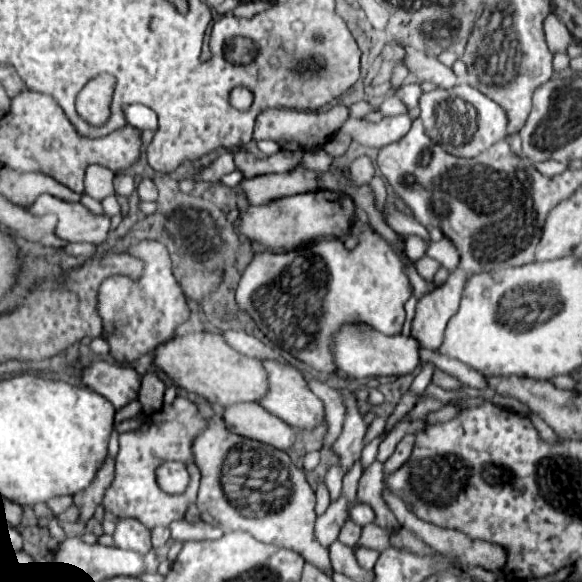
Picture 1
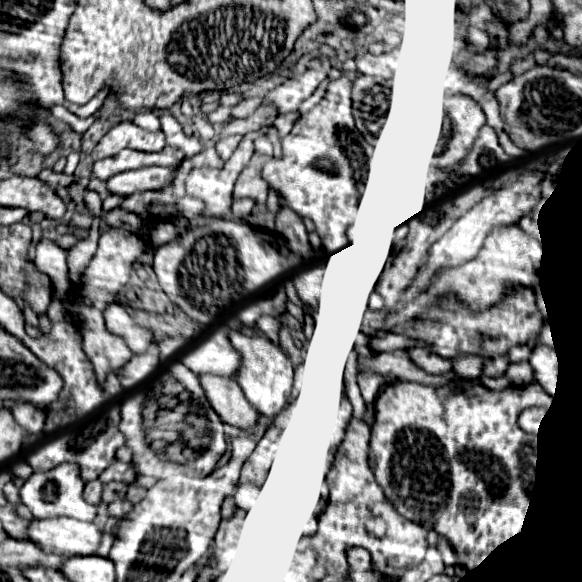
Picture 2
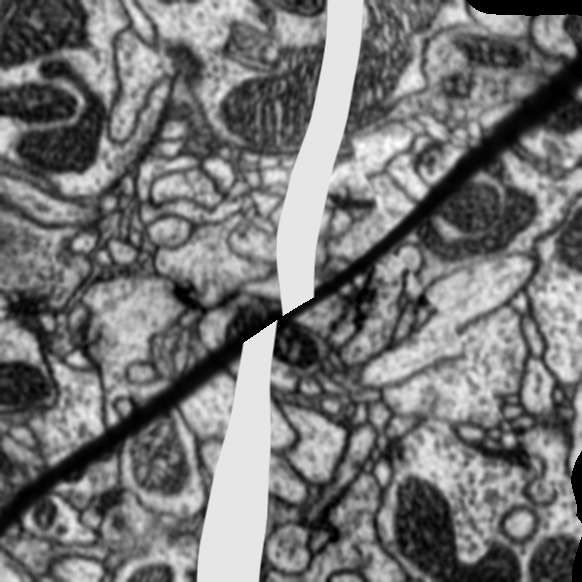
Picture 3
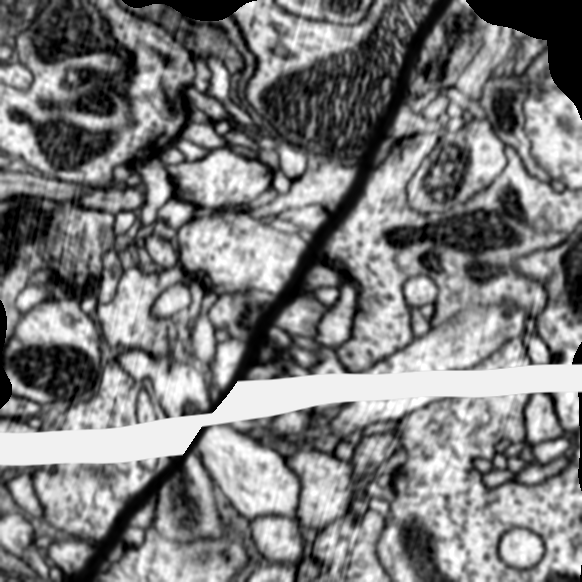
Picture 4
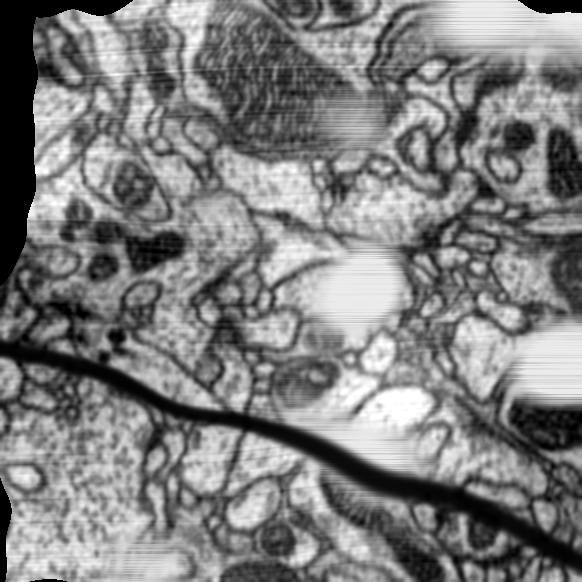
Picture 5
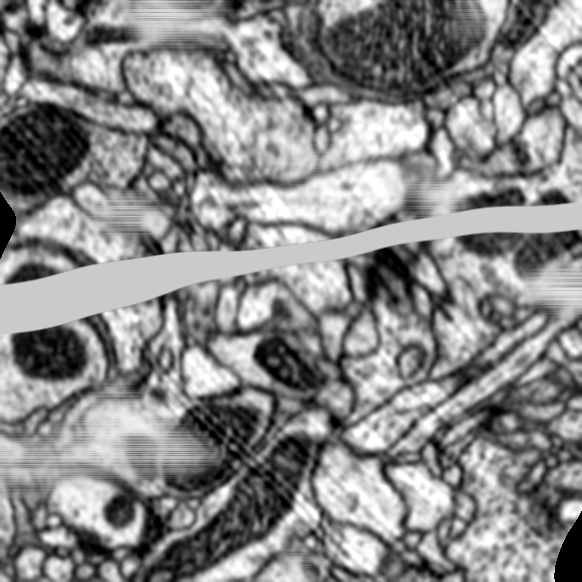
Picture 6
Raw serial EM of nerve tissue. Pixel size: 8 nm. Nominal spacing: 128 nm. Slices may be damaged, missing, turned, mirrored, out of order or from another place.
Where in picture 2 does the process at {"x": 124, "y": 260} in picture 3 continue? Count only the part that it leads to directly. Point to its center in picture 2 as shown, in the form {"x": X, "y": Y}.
{"x": 5, "y": 192}

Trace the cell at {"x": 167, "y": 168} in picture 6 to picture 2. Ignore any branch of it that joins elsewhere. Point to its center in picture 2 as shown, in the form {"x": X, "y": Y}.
{"x": 126, "y": 182}

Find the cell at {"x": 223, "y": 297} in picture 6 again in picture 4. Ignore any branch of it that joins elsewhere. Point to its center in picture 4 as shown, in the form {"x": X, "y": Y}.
{"x": 202, "y": 336}

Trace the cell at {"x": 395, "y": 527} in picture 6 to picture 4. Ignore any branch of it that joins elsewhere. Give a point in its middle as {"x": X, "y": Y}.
{"x": 258, "y": 483}

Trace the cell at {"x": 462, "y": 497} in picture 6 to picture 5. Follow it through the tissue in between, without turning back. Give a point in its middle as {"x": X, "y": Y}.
{"x": 156, "y": 458}

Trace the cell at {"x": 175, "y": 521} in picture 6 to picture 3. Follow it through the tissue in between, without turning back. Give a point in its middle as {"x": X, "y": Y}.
{"x": 93, "y": 517}

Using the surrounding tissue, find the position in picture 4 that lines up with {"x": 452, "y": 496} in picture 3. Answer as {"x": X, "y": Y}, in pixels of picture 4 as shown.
{"x": 446, "y": 517}

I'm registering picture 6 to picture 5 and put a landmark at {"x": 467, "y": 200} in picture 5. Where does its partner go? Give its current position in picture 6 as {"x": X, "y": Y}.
{"x": 170, "y": 108}

